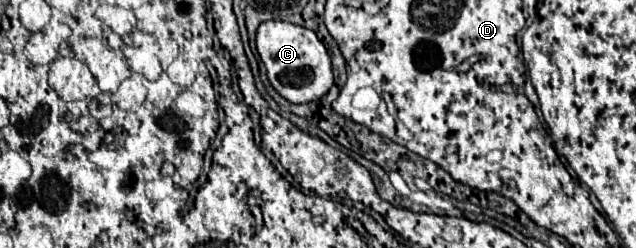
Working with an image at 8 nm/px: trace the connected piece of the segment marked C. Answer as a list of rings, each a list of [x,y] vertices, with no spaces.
[[[270,20],[262,22],[256,32],[256,48],[260,60],[266,66],[266,74],[274,90],[292,104],[306,104],[322,98],[330,86],[334,84],[332,68],[330,68],[330,54],[318,36],[298,24]]]

